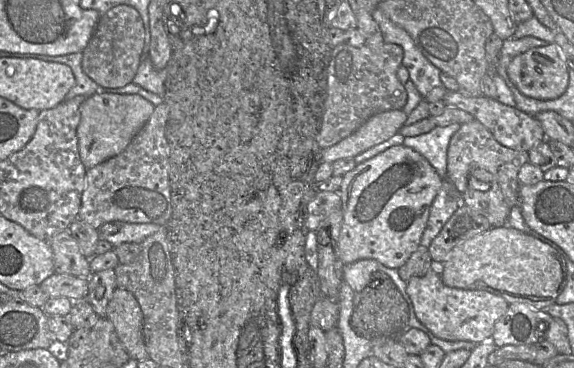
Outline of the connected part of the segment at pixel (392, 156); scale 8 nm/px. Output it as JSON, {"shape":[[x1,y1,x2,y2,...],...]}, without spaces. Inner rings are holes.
{"shape":[[404,144,386,149,342,176,343,222,338,240,343,265,374,259,398,269,418,249,443,178,426,158]]}

